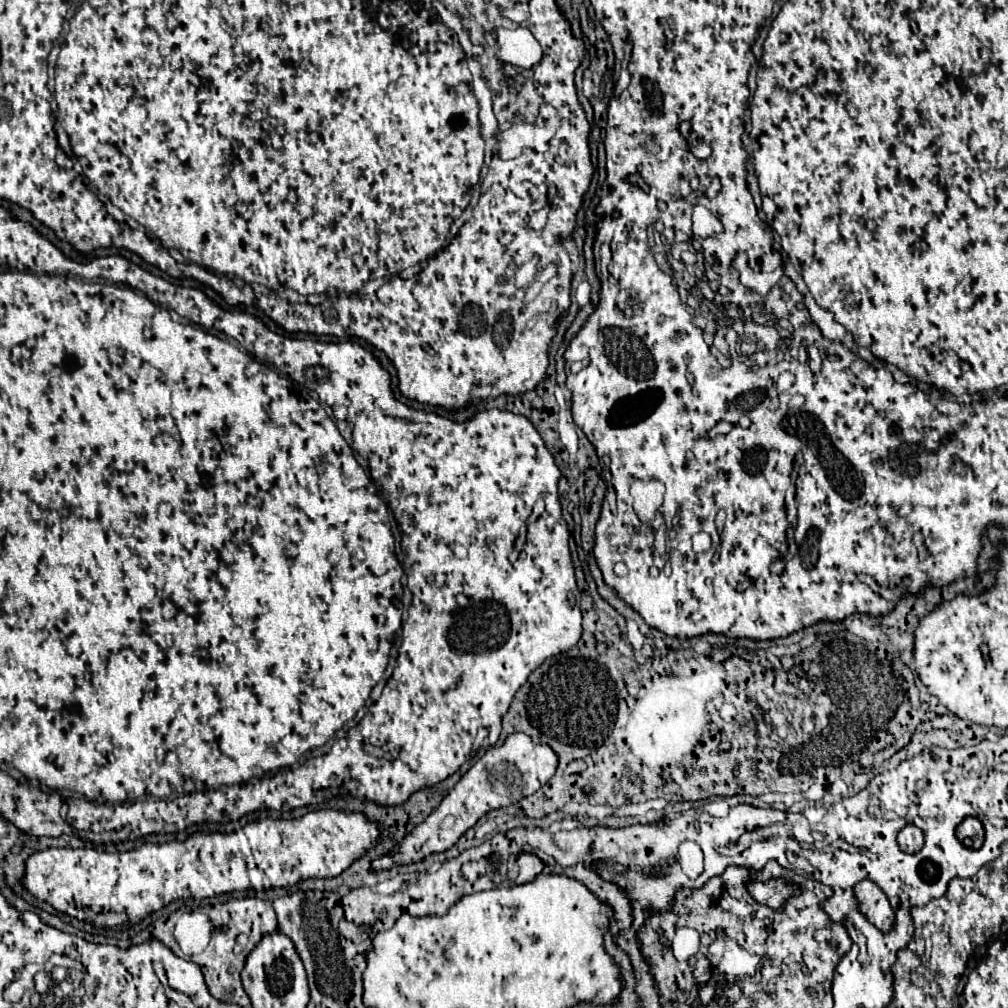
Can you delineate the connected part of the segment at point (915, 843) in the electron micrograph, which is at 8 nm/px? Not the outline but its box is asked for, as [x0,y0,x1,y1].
[898,824,924,854]

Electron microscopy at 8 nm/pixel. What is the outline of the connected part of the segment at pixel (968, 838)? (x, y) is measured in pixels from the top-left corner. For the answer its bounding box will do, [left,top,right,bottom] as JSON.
[956,818,984,850]

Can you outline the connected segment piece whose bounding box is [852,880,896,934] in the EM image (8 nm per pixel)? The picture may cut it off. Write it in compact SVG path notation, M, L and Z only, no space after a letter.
M862 880L854 884L854 898L858 902L860 914L868 918L870 924L874 924L878 930L888 934L894 924L896 924L896 914L886 898L886 894L872 882L872 880Z

